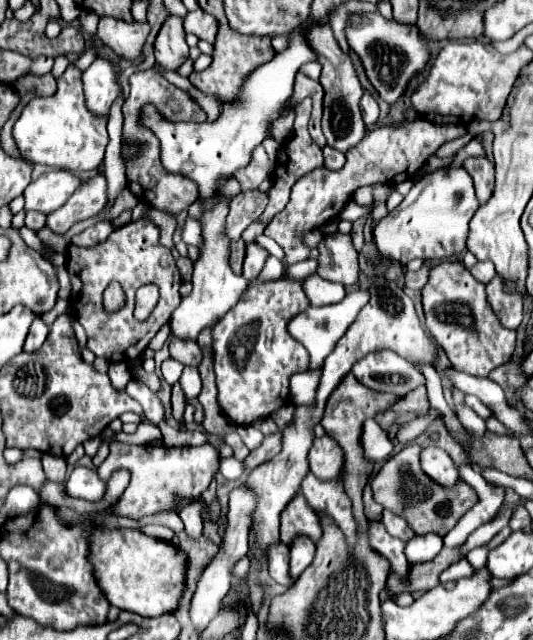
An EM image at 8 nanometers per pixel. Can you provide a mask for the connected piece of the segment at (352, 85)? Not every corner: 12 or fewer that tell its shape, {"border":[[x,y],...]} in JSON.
{"border":[[329,25],[307,35],[323,65],[323,133],[347,153],[365,137],[361,83]]}

